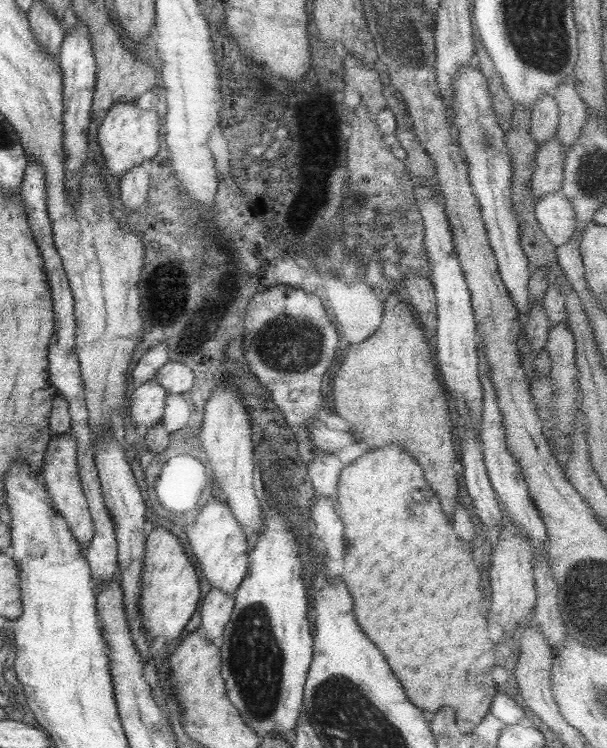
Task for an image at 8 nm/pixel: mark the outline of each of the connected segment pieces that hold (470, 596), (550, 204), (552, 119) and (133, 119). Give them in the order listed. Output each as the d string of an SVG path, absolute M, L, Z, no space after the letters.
M396 444L367 450L344 466L338 476L334 501L343 523L345 550L341 557L343 570L338 577L351 592L353 614L359 628L385 656L391 672L399 678L413 706L423 712L449 707L454 712L454 719L459 720L459 731L472 732L472 728L488 713L498 688L492 679L495 643L489 640L485 616L477 610L481 600L481 574L469 552L471 540L463 544L457 542L451 530L452 523L441 512L437 498L422 476L421 467Z
M561 190L539 197L533 206L533 216L540 231L555 247L574 236L573 210Z
M549 93L540 96L529 108L531 139L536 147L556 134L558 108Z
M116 102L99 120L97 145L103 156L103 166L117 181L131 167L140 166L145 161L153 162L151 158L158 155L159 124L154 110L141 110L135 102Z

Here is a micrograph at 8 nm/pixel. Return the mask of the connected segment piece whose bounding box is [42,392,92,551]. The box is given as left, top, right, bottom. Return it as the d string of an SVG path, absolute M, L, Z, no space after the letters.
M58 394L54 396L51 410L48 414L48 430L51 439L46 444L42 458L43 462L43 486L50 498L54 509L67 523L73 538L78 542L79 548L84 551L92 539L92 520L89 518L86 500L78 479L76 465L76 446L74 435L70 434L70 418L66 402Z

